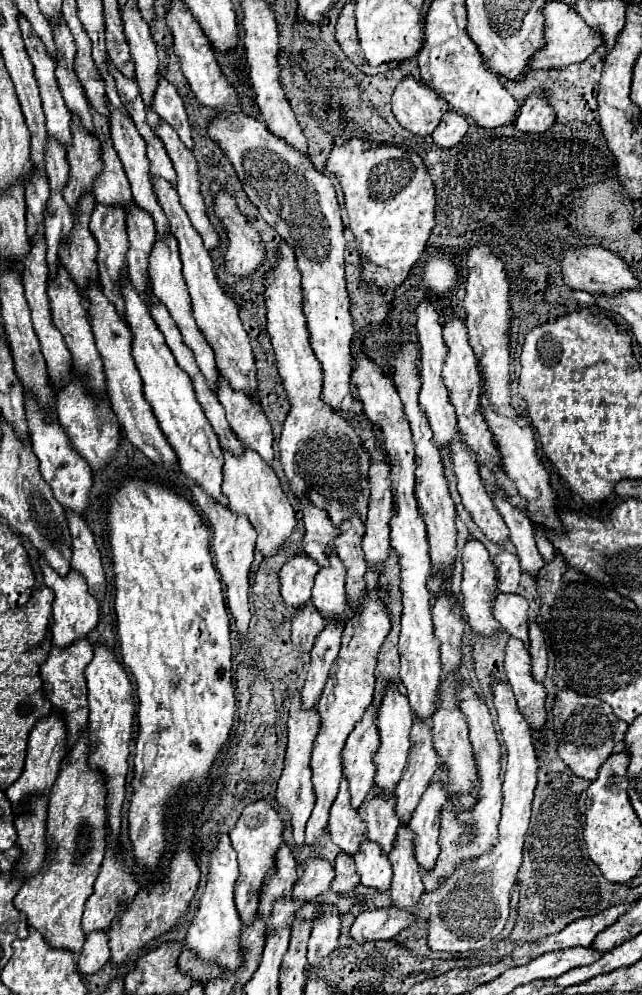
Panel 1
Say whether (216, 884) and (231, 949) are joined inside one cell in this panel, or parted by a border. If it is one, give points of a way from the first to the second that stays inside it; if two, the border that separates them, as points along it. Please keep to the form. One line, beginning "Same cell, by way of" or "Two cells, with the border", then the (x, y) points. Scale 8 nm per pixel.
Same cell, by way of (222, 939)

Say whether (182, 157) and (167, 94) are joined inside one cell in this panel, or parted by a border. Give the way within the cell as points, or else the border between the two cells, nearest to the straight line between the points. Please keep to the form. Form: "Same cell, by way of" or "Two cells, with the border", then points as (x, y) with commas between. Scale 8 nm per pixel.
Two cells, with the border (160, 118), (167, 121), (173, 129), (176, 129), (180, 140), (192, 150)

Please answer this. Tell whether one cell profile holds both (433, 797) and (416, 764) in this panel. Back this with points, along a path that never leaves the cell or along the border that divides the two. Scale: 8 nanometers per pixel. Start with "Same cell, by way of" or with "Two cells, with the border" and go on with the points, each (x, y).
Two cells, with the border (408, 824), (423, 793), (429, 787), (434, 776)

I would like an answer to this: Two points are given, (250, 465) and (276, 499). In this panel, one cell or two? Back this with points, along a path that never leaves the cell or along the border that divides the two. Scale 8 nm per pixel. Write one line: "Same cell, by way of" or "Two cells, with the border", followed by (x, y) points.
Same cell, by way of (265, 482)

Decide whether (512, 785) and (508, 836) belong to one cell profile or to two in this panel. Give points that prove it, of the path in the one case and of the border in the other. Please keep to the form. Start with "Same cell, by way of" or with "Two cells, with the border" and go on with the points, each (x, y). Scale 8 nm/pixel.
Same cell, by way of (516, 811)

